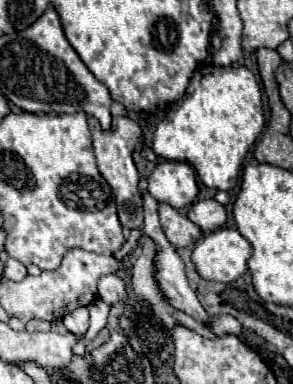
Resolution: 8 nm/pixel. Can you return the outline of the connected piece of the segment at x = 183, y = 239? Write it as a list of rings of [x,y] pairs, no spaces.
[[[159,204],[159,220],[161,220],[161,228],[167,240],[175,248],[193,246],[203,236],[203,232],[187,216],[177,212],[169,204]]]

